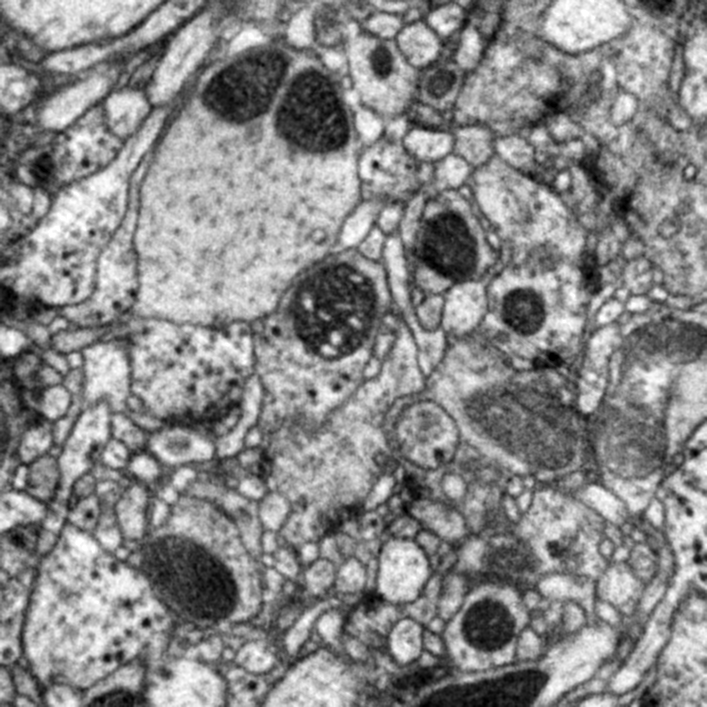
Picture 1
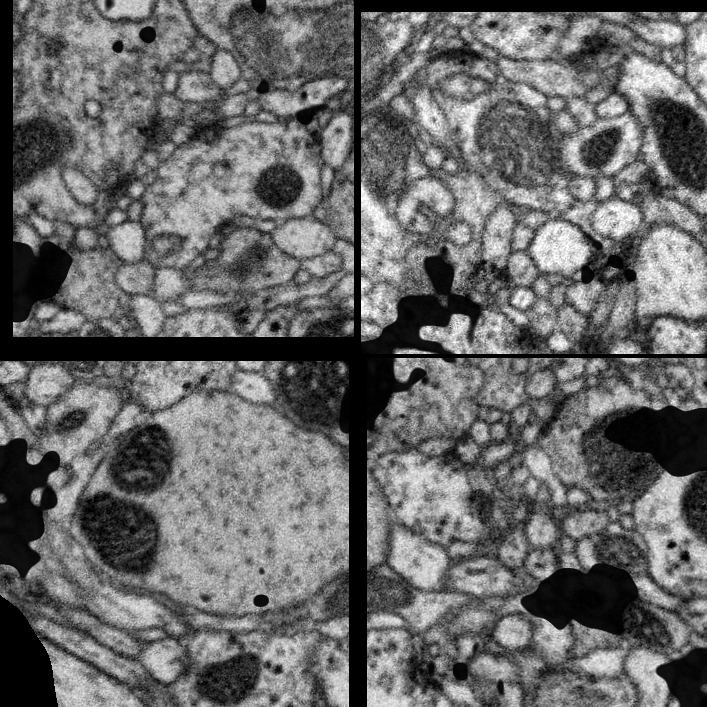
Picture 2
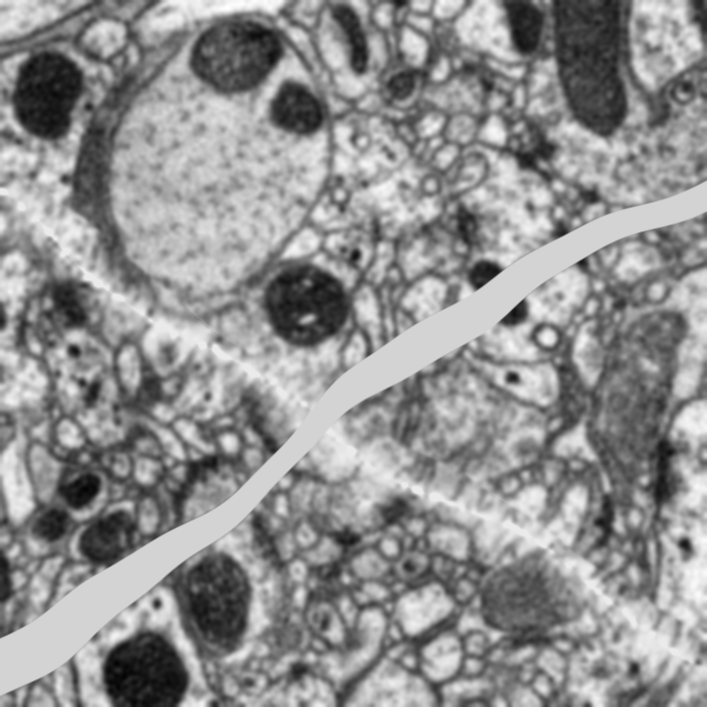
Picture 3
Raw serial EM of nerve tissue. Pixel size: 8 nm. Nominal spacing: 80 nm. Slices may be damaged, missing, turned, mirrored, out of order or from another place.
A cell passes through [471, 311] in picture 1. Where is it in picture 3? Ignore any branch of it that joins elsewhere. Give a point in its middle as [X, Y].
[425, 300]

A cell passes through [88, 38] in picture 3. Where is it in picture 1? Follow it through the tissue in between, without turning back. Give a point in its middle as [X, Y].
[126, 109]

